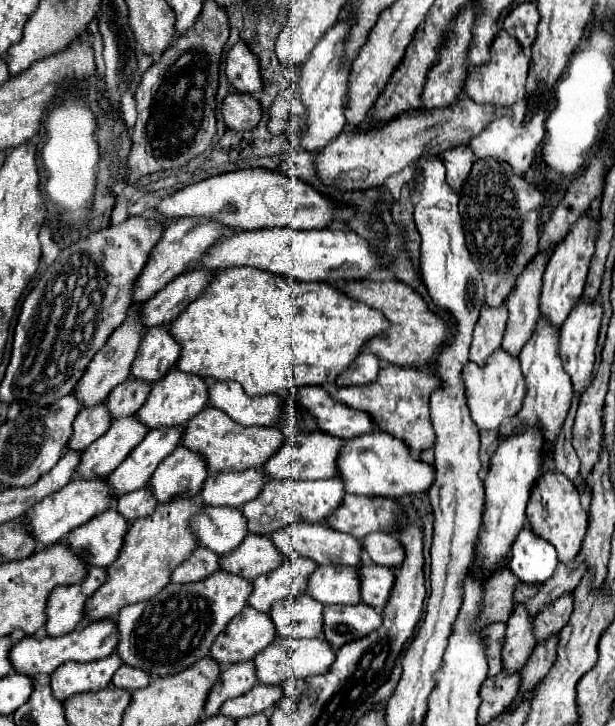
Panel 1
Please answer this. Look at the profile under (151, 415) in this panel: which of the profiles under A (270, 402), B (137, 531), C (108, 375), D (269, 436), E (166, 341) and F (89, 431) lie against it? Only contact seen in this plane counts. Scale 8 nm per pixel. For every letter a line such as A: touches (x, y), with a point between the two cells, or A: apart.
A: touches (208, 392)
B: apart
C: apart
D: touches (196, 413)
E: touches (165, 373)
F: apart

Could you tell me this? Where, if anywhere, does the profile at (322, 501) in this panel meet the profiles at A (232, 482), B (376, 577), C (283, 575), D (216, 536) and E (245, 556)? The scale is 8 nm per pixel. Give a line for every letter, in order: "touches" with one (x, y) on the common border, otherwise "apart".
A: touches (257, 496)
B: apart
C: apart
D: touches (246, 520)
E: touches (259, 533)

